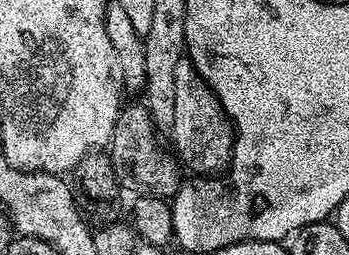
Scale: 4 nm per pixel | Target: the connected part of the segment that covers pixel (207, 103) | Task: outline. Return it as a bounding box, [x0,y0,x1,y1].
[171,56,233,176]

